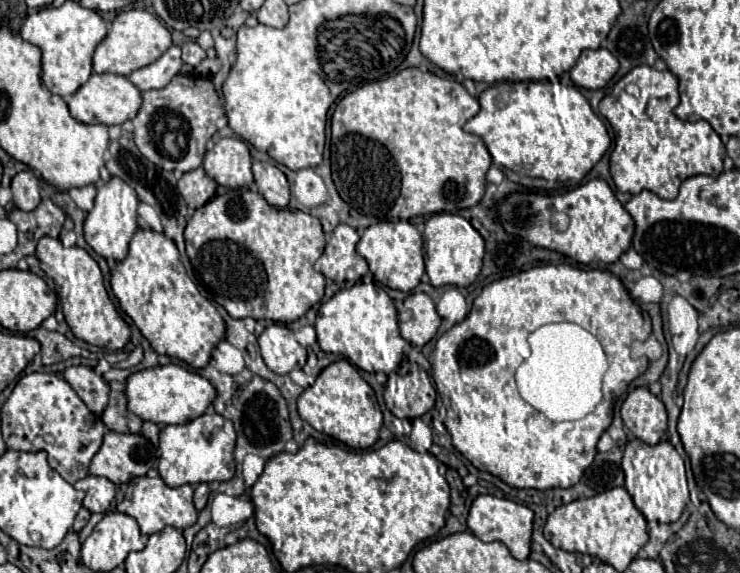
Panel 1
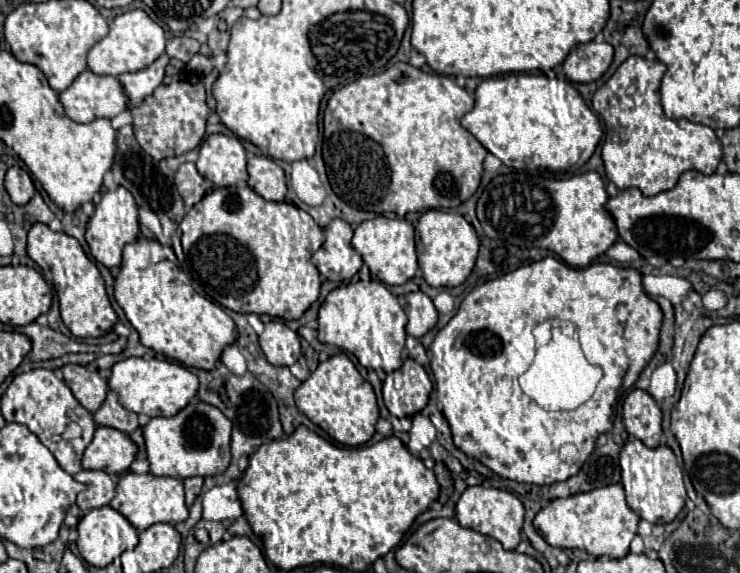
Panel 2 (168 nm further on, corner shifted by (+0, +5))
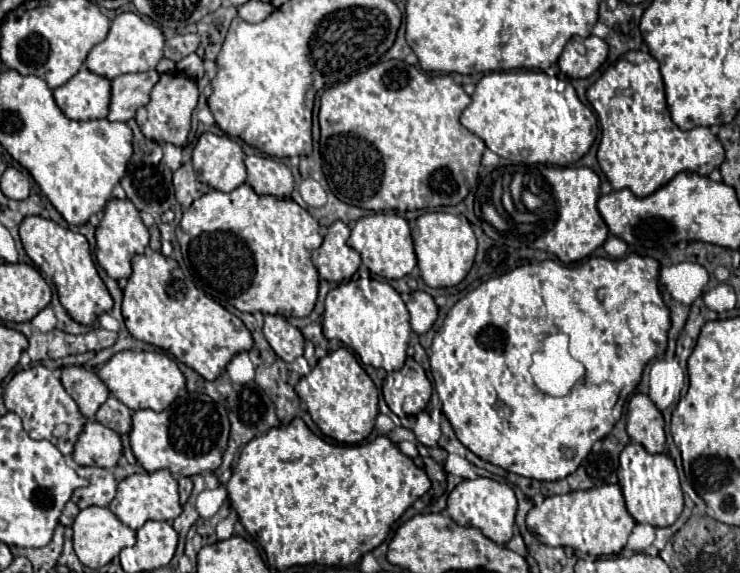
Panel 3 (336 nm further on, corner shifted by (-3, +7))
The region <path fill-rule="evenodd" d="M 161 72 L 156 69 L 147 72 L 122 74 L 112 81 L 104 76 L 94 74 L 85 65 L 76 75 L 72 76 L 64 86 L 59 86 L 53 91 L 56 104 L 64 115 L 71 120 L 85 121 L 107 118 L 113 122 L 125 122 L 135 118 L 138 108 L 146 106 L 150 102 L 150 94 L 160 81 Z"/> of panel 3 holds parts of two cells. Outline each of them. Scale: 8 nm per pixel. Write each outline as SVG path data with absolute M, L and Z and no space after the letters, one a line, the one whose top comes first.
M85 65L64 86L53 91L56 104L71 120L85 121L107 118L112 97L112 83L94 74Z
M156 69L147 72L122 74L113 78L110 111L107 119L125 122L135 118L138 108L150 102L150 94L160 81L161 72Z

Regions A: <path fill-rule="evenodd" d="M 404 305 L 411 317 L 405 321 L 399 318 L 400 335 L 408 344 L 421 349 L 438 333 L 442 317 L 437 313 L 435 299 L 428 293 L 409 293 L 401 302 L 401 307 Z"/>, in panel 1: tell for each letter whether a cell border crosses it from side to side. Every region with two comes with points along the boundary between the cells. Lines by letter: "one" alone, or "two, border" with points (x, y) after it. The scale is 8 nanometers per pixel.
A: one

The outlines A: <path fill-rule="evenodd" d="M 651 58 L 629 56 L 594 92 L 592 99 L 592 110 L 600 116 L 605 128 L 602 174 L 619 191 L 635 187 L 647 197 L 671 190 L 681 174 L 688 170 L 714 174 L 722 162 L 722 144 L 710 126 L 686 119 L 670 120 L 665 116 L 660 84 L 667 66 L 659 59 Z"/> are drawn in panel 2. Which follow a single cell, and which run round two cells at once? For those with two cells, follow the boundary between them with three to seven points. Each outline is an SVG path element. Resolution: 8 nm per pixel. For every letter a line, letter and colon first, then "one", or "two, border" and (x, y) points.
A: one

